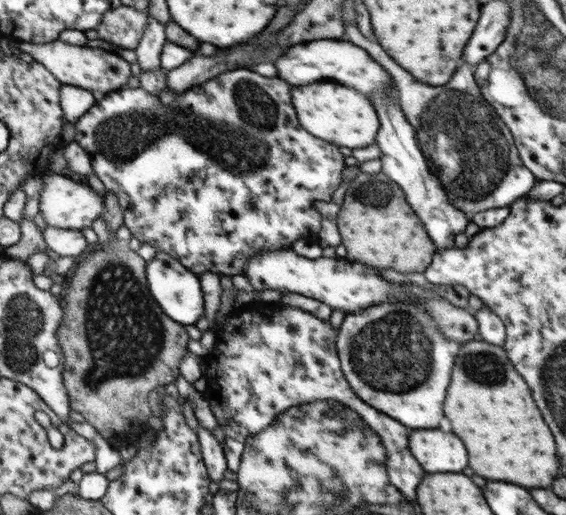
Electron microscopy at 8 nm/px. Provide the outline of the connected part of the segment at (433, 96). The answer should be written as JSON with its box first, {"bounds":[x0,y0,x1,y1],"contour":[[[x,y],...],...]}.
{"bounds":[345,22,538,215],"contour":[[[353,22],[345,26],[345,31],[349,35],[351,43],[367,50],[369,56],[373,56],[389,72],[398,90],[399,106],[417,133],[417,142],[426,159],[429,173],[435,176],[441,184],[447,202],[451,206],[461,210],[465,215],[468,213],[475,215],[478,212],[493,208],[509,207],[511,203],[527,195],[536,186],[538,181],[523,166],[518,156],[517,146],[515,146],[510,129],[481,94],[475,74],[473,74],[473,68],[469,64],[463,64],[461,68],[457,68],[457,72],[451,76],[451,80],[444,85],[431,86],[413,78],[407,70],[401,70],[383,52],[383,48],[375,42],[375,38],[363,36]]]}

